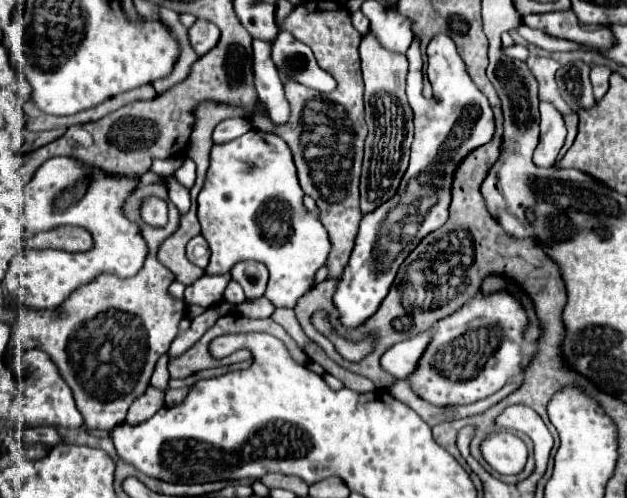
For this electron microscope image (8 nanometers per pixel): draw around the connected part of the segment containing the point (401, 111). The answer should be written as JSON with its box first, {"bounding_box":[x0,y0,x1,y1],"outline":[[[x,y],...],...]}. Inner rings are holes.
{"bounding_box":[359,34,414,214],"outline":[[[370,34],[362,38],[359,55],[362,78],[366,86],[364,104],[366,104],[366,124],[368,124],[368,138],[366,138],[362,178],[360,178],[360,208],[362,214],[368,214],[396,194],[398,184],[408,168],[414,124],[412,124],[412,108],[404,92],[406,74],[408,74],[406,56],[391,54],[390,51],[384,50]]]}

